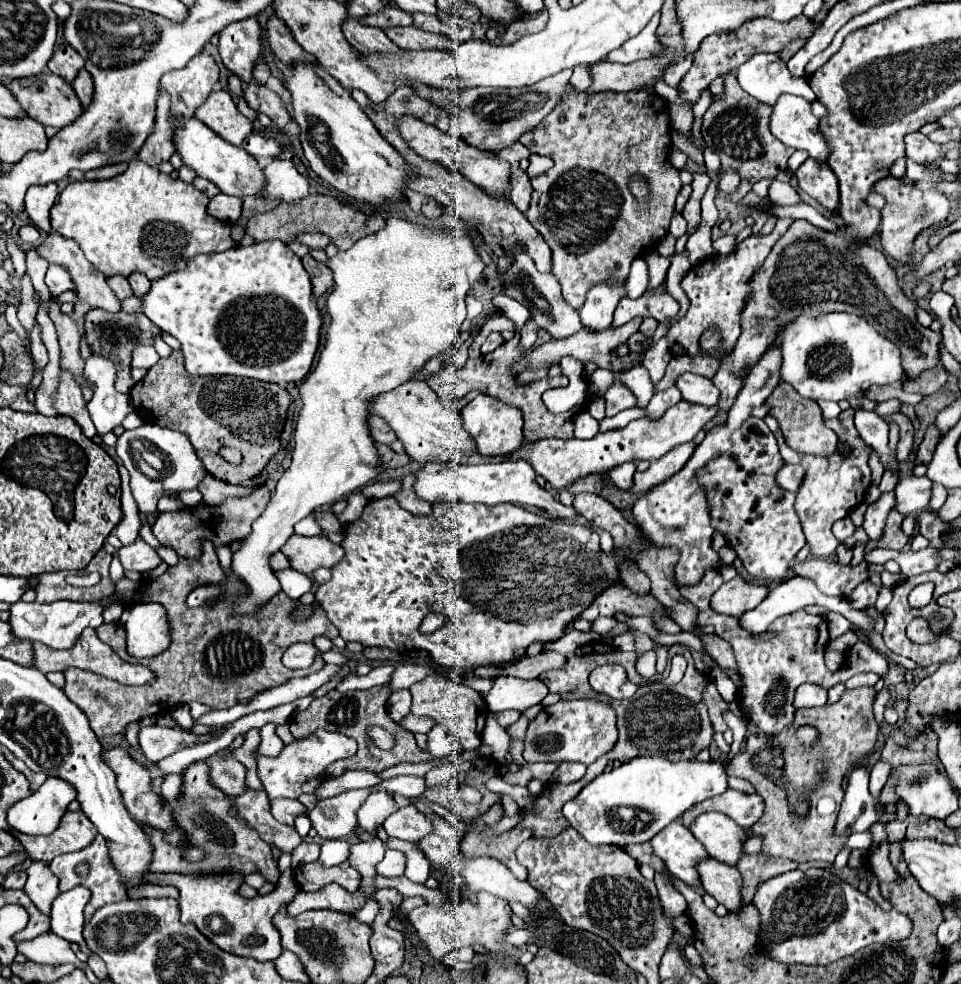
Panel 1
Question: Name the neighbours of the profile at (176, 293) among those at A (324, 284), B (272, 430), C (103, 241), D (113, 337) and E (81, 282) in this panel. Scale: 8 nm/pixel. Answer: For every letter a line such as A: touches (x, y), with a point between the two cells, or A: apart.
A: touches (311, 285)
B: touches (223, 374)
C: touches (191, 257)
D: touches (153, 322)
E: apart

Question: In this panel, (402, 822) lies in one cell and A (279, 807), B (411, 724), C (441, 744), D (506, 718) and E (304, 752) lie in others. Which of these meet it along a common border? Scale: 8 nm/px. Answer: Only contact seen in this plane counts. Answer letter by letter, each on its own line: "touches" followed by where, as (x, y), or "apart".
A: apart
B: apart
C: apart
D: apart
E: apart

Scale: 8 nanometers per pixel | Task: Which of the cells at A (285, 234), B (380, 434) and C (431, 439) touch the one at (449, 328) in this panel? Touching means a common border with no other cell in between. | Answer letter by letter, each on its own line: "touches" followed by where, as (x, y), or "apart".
A: touches (364, 236)
B: touches (369, 429)
C: touches (388, 391)

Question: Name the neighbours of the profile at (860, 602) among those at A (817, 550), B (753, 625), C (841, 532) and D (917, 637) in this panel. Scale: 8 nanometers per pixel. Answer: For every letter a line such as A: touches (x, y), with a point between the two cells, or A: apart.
A: apart
B: touches (851, 606)
C: apart
D: apart

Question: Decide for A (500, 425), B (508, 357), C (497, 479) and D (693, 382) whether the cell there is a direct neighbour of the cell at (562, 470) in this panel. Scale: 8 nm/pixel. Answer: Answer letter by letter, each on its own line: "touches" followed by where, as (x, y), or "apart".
A: touches (519, 446)
B: touches (550, 437)
C: touches (528, 462)
D: touches (699, 404)

